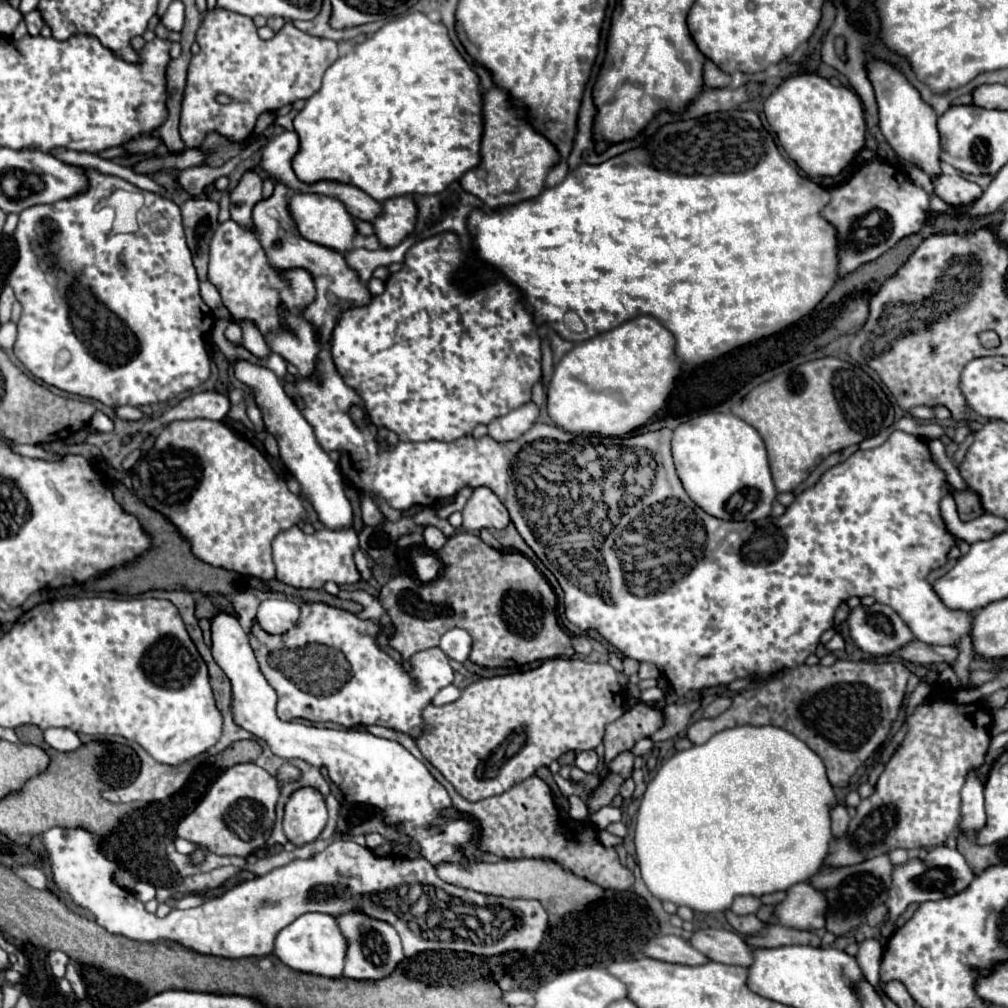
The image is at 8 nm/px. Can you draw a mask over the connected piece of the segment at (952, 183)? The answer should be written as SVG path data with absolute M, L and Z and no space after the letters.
M940 172L932 178L932 184L934 184L934 192L938 194L938 198L942 198L950 206L970 204L970 202L978 200L982 194L982 188L978 184L968 182L960 174Z

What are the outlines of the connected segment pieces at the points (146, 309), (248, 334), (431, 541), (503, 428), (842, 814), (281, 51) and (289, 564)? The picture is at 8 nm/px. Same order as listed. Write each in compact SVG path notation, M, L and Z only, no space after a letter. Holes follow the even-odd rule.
M86 168L85 174L90 186L87 192L54 204L30 206L20 214L14 230L18 262L8 278L16 300L22 304L14 354L28 372L46 384L70 394L94 398L106 406L144 406L172 400L208 380L210 356L204 334L214 324L210 308L198 294L198 278L186 246L180 206L158 194L142 192L146 202L138 212L138 236L115 234L108 238L104 248L98 248L96 240L100 232L94 223L94 204L108 198L116 188L140 190L118 176L103 174L94 168Z
M242 322L242 332L244 332L244 348L248 352L258 352L254 356L258 358L268 358L270 356L270 350L268 350L268 344L266 340L262 338L262 334L258 332L258 328L252 324L252 322ZM266 352L266 354L264 354Z
M426 526L424 542L426 542L426 546L430 546L430 550L440 550L446 544L446 536L436 526Z
M530 402L518 410L512 410L510 414L496 418L488 424L488 434L496 442L510 442L518 440L522 434L530 430L530 426L536 422L536 404Z
M836 804L836 806L830 810L830 818L832 818L832 834L834 834L836 838L844 836L844 834L846 834L846 828L848 828L848 820L850 820L850 816L848 816L848 812L846 812L846 806Z
M210 10L198 30L200 52L192 56L188 66L188 80L182 96L182 114L180 114L180 136L186 146L200 146L210 132L222 134L230 142L244 142L254 128L256 118L268 110L276 112L278 108L292 104L296 100L308 100L314 92L320 90L320 80L324 70L338 58L338 44L334 40L310 36L298 30L292 22L284 26L270 40L262 40L256 34L256 26L250 16L242 16L230 10ZM218 94L226 94L232 102L216 102Z
M298 526L282 532L272 542L276 578L294 588L322 588L324 582L332 580L336 584L354 584L360 574L354 566L354 553L358 549L358 536L354 528L350 530L316 531L316 534L304 534Z

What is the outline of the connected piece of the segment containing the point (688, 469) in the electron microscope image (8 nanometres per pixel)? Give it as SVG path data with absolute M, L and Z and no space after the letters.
M704 412L682 422L672 436L676 472L690 498L722 520L762 520L770 516L776 488L770 476L764 440L744 420L724 412Z

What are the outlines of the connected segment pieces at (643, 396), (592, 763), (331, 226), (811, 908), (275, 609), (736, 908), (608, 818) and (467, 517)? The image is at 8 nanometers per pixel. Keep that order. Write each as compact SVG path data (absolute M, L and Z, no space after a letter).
M638 316L576 344L560 360L546 392L548 416L558 428L577 436L624 438L666 406L678 374L674 334L656 318Z
M584 750L584 752L578 752L576 754L576 766L580 768L580 770L584 770L584 772L594 772L596 768L598 768L598 756L596 756L596 752L594 750Z
M294 194L290 198L290 214L294 216L300 234L316 244L332 248L340 254L346 254L354 248L354 238L358 234L354 226L354 218L346 210L346 206L338 198L330 198L326 194Z
M808 882L792 886L786 900L776 906L776 920L798 930L818 930L826 926L826 898Z
M264 600L256 614L260 626L268 634L284 634L286 630L294 628L300 618L300 604L292 600Z
M738 896L732 904L732 912L736 912L736 914L756 914L760 906L762 906L762 902L756 896Z
M606 806L606 808L600 808L600 810L596 810L594 814L590 814L590 816L588 816L588 822L590 822L592 828L604 830L608 824L618 822L620 816L622 816L622 812L620 812L618 808L614 808L614 806Z
M488 486L474 488L462 514L464 514L462 526L470 532L478 528L504 528L510 522L506 506Z

